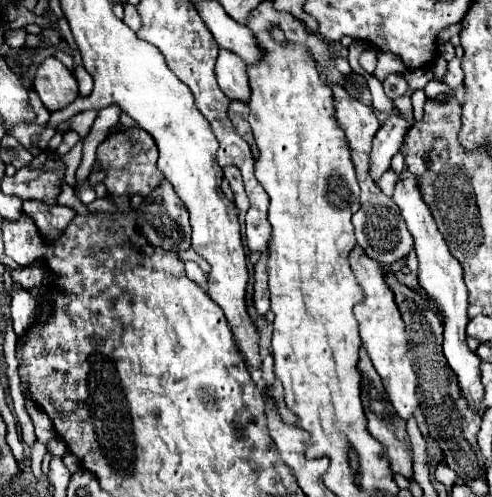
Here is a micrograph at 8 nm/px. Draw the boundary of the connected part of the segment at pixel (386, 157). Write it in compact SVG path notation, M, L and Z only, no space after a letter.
M399 113L389 115L389 119L379 127L371 151L371 177L375 177L375 181L389 169L391 157L401 149L409 129L411 125Z

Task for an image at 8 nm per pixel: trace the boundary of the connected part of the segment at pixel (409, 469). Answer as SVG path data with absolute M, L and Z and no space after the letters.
M361 349L361 361L359 361L359 371L363 375L363 381L361 381L361 399L363 399L363 407L365 407L365 415L367 415L367 429L369 433L381 441L387 451L389 451L389 459L391 459L391 469L393 473L399 473L403 477L407 477L409 481L413 479L413 449L407 441L407 431L405 431L405 423L403 419L397 417L385 389L383 389L383 383L381 383L381 377L377 375L377 371L373 369L371 365L371 359L367 357L365 349Z

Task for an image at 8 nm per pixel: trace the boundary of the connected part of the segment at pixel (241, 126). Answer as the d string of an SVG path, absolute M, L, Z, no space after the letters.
M231 101L229 103L229 107L227 107L227 117L229 117L229 121L233 123L233 127L235 127L235 131L251 145L251 151L253 151L253 157L257 159L257 145L255 145L255 141L253 141L253 137L251 137L251 127L249 127L249 123L247 123L247 117L249 117L249 109L247 109L247 105L245 103L239 103L239 101Z

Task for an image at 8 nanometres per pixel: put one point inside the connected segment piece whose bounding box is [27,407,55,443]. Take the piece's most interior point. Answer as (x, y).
(44, 430)

